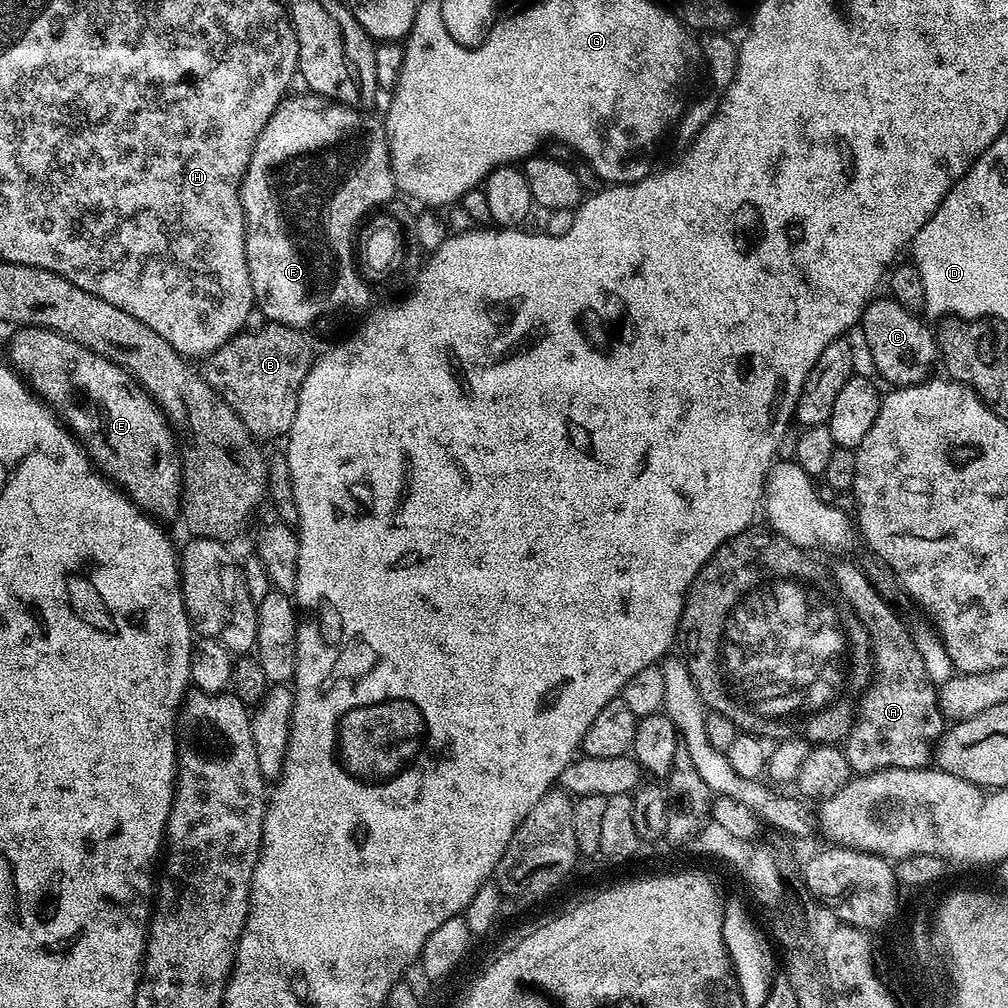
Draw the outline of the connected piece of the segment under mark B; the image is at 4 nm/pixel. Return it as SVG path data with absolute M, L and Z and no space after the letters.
M268 322L258 334L243 331L203 361L204 381L242 418L257 441L287 437L298 410L298 394L314 363L303 331Z

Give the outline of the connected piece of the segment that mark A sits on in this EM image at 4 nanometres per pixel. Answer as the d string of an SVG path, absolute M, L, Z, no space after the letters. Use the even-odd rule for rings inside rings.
M844 564L834 572L834 584L845 601L850 605L855 619L862 625L868 640L871 641L871 659L874 661L874 679L863 695L864 702L858 706L858 715L847 729L848 741L842 744L844 756L853 773L869 776L883 768L922 768L933 759L934 749L946 731L946 717L940 711L938 688L926 674L926 662L918 654L913 633L908 632L900 616L884 601L884 596L852 564Z

